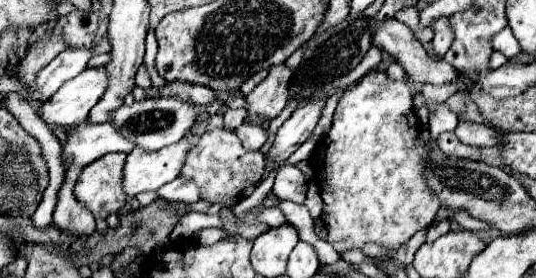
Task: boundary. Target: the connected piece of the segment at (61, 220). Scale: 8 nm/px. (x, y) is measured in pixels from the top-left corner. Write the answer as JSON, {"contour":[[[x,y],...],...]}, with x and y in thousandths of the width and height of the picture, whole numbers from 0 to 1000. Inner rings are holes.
{"contour":[[[118,579],[118,601],[121,644],[110,680],[110,723],[99,766],[99,802],[132,845],[166,845],[177,831],[177,781],[151,723],[144,723],[136,694],[155,601],[129,594],[129,579]]]}

